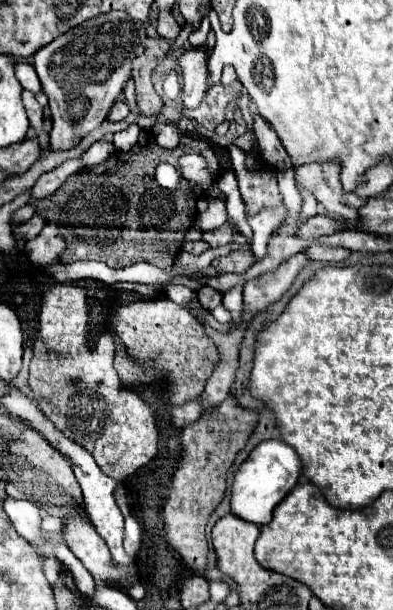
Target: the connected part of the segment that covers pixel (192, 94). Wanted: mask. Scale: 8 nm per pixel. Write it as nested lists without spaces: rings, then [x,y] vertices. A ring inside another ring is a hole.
[[[189,49],[177,65],[183,75],[183,109],[195,109],[207,93],[207,55],[201,49]]]

